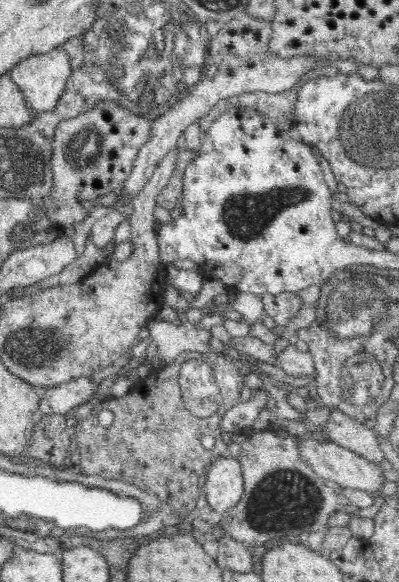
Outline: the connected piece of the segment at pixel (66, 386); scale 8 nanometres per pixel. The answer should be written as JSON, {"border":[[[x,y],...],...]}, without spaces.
{"border":[[[75,378],[55,387],[45,388],[45,396],[40,399],[38,409],[43,415],[66,414],[75,405],[87,401],[98,386],[91,378]]]}

